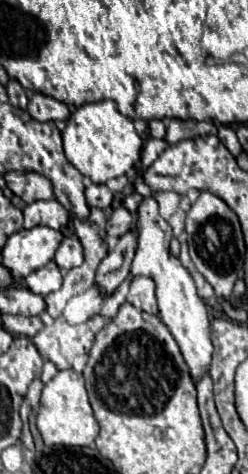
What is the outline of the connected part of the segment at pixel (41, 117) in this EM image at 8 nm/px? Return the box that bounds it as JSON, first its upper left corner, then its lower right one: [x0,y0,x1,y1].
[28,93,70,121]

